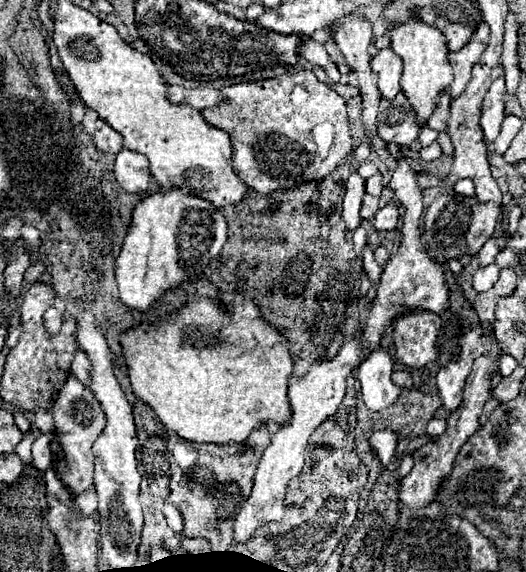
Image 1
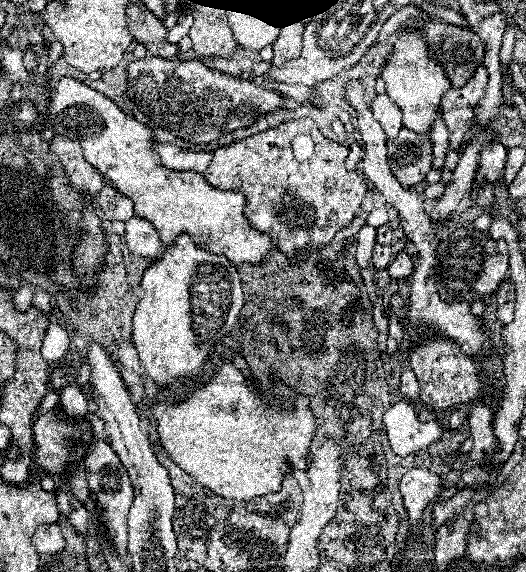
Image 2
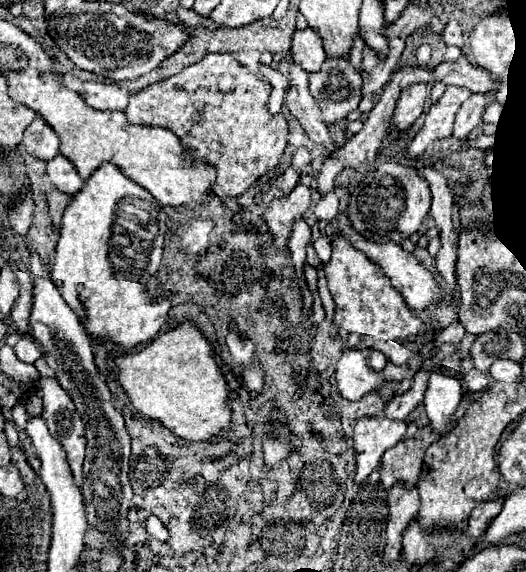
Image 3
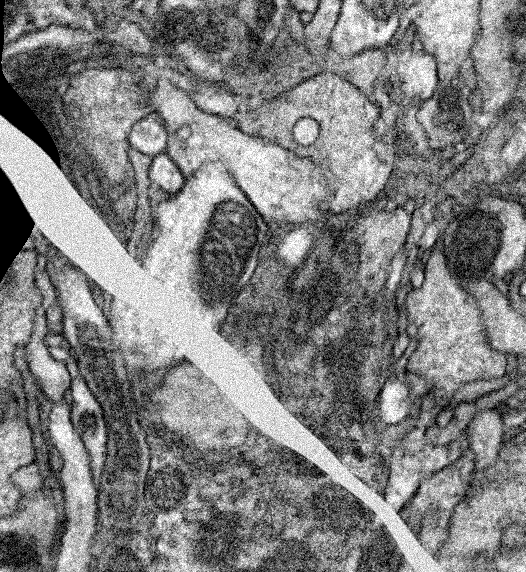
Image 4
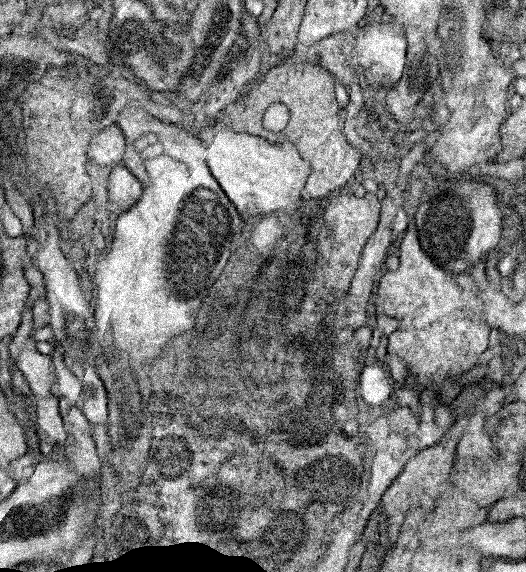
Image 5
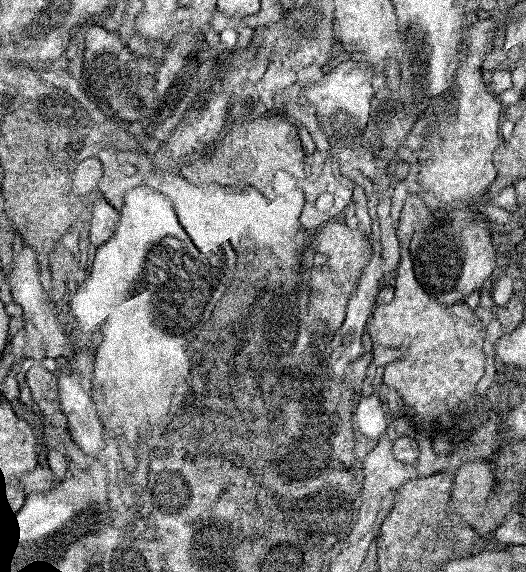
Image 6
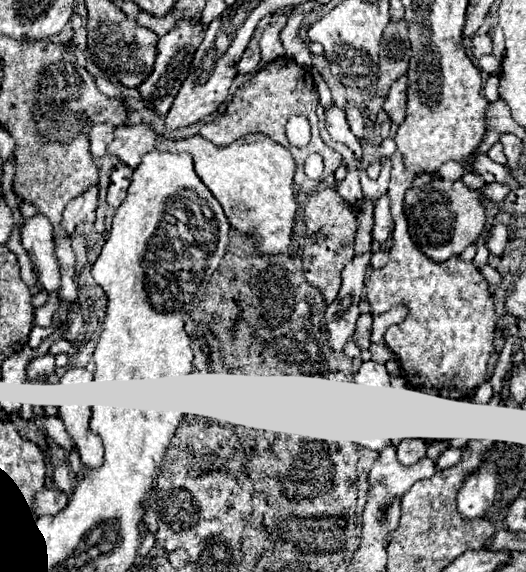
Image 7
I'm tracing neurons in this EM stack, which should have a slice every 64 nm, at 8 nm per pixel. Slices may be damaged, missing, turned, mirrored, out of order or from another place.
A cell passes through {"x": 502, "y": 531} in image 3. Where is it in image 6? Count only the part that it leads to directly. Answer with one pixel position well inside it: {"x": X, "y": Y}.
{"x": 475, "y": 571}

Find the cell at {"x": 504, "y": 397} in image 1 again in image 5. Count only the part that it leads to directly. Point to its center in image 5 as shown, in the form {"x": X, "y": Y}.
{"x": 489, "y": 406}

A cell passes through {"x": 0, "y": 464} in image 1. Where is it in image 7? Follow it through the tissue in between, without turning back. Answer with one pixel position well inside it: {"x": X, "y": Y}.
{"x": 51, "y": 501}

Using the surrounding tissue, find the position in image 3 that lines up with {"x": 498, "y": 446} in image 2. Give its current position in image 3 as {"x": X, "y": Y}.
{"x": 453, "y": 390}

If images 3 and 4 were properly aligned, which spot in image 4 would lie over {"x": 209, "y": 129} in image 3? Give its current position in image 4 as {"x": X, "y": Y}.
{"x": 316, "y": 144}

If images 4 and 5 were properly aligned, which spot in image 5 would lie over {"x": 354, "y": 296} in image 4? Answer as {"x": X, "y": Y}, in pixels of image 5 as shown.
{"x": 328, "y": 282}

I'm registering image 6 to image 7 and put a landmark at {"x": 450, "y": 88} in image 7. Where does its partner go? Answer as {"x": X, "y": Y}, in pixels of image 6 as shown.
{"x": 467, "y": 126}

